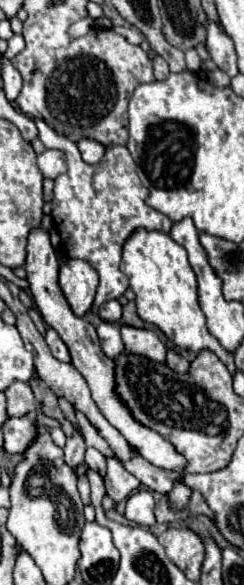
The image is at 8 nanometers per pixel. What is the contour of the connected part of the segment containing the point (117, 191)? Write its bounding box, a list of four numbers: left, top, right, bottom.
[35,118,173,308]

